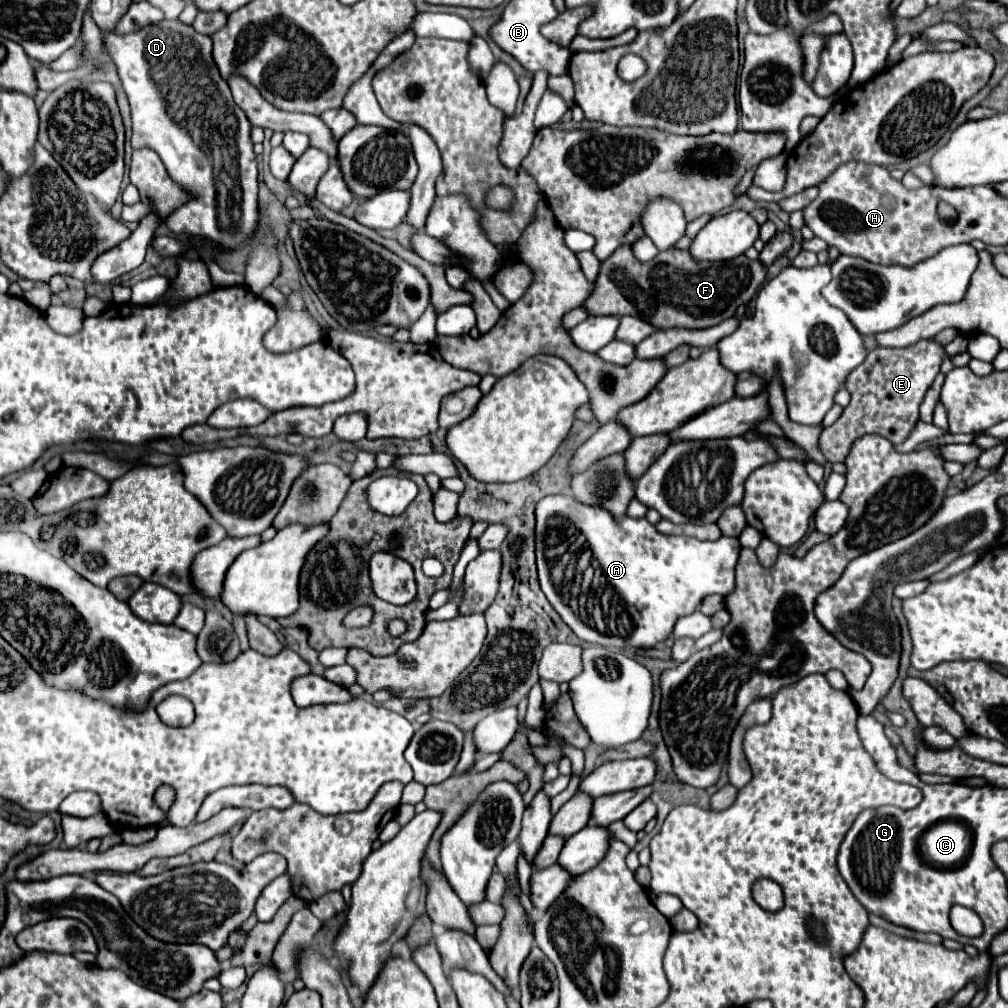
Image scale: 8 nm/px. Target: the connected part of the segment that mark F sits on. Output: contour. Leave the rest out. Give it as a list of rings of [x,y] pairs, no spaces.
[[[623,245],[617,247],[617,251],[601,263],[599,277],[595,281],[593,293],[583,301],[583,307],[587,309],[589,315],[635,315],[655,329],[709,329],[713,325],[719,325],[721,321],[729,319],[735,315],[737,307],[743,303],[749,303],[761,283],[765,281],[767,267],[759,259],[749,259],[745,255],[739,255],[731,261],[721,261],[721,263],[709,263],[709,261],[695,261],[689,251],[679,251],[679,249],[667,249],[661,251],[651,263],[639,263],[631,247]]]

